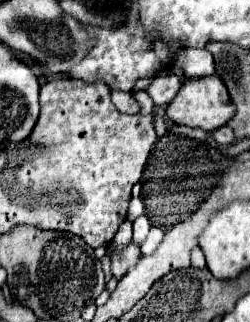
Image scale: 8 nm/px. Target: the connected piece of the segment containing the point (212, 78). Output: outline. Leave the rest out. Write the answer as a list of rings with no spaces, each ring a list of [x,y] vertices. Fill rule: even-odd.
[[[210,74],[206,78],[184,80],[178,94],[168,104],[166,116],[174,124],[184,124],[184,126],[200,128],[204,132],[212,132],[212,130],[224,126],[234,116],[234,106],[230,104],[230,96],[228,96],[228,90],[224,86],[224,82],[216,74]]]

